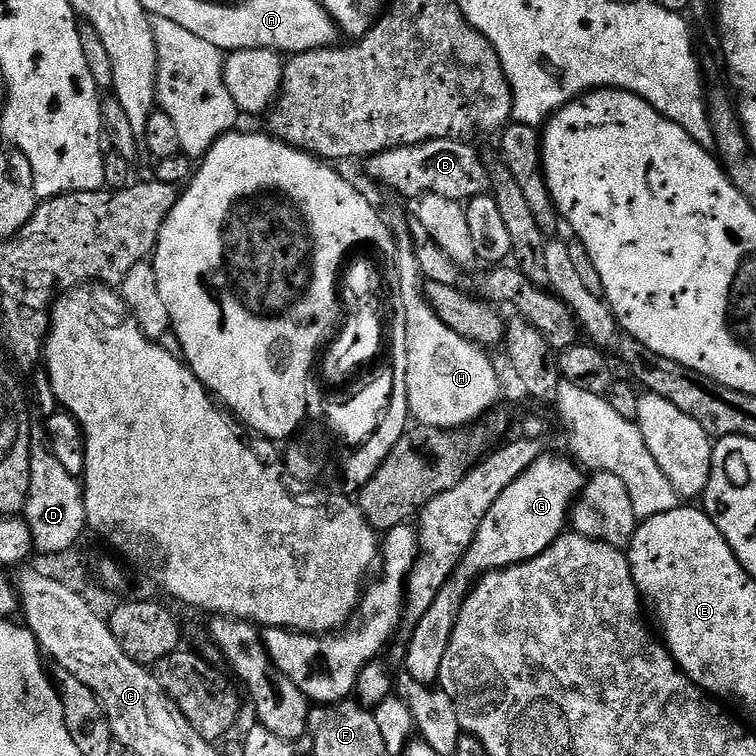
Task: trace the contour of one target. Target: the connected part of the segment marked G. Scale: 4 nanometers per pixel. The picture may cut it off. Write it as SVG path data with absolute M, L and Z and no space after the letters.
M539 456L523 474L510 482L510 486L506 486L506 490L502 490L502 494L498 494L498 502L494 502L486 518L482 518L482 526L478 526L478 534L474 534L470 550L466 550L446 586L438 590L438 598L434 598L430 610L422 614L422 622L410 629L409 636L412 637L404 652L403 669L408 676L423 684L435 685L440 678L442 658L446 658L458 614L472 591L472 585L487 572L538 558L565 531L572 505L586 483L585 473L578 467L577 461L565 456Z

